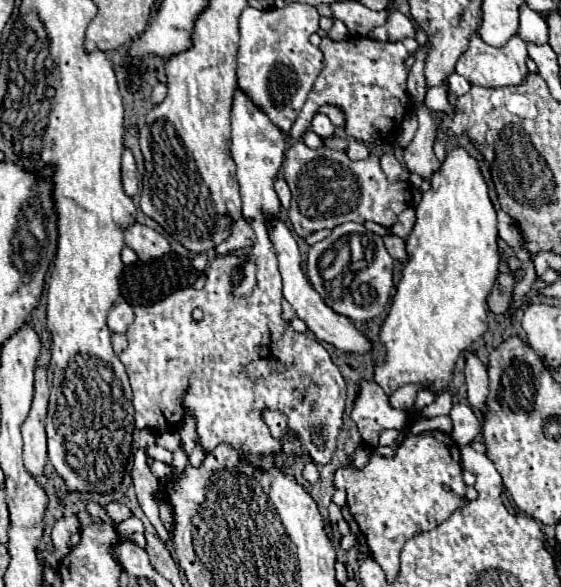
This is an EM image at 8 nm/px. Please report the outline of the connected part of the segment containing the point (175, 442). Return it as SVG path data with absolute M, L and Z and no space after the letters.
M176 430L156 434L156 436L156 444L171 452L174 452L179 447L181 439Z

